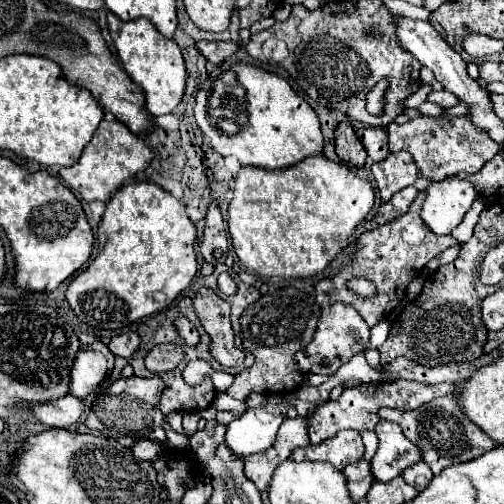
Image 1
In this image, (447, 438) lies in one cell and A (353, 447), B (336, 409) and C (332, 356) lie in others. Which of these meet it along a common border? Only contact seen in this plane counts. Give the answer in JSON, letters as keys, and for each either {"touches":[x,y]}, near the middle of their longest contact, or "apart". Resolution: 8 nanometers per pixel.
{"A":"apart","B":{"touches":[412,409]},"C":"apart"}

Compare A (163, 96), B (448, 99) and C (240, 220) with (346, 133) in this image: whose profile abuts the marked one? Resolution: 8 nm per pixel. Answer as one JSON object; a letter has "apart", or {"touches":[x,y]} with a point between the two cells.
{"A":"apart","B":"apart","C":{"touches":[348,165]}}

